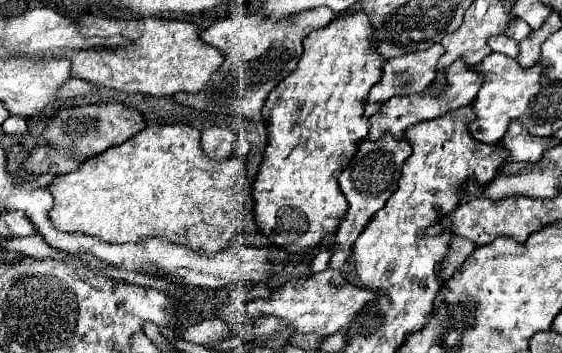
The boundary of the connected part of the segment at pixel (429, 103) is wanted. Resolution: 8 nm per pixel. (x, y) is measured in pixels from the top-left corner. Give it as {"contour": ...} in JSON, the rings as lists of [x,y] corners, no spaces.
{"contour":[[[457,60],[453,62],[451,66],[445,68],[445,90],[433,90],[433,84],[429,84],[423,92],[419,94],[411,94],[411,96],[393,96],[389,98],[377,114],[371,116],[371,130],[369,130],[369,136],[367,140],[377,140],[383,132],[391,132],[393,138],[403,138],[403,130],[407,126],[413,126],[417,122],[423,122],[423,120],[431,120],[431,118],[439,118],[443,116],[447,110],[453,110],[453,108],[461,108],[461,106],[467,106],[473,102],[473,98],[477,96],[479,88],[481,88],[481,80],[483,80],[483,74],[477,72],[473,66],[467,66],[465,60]]]}

